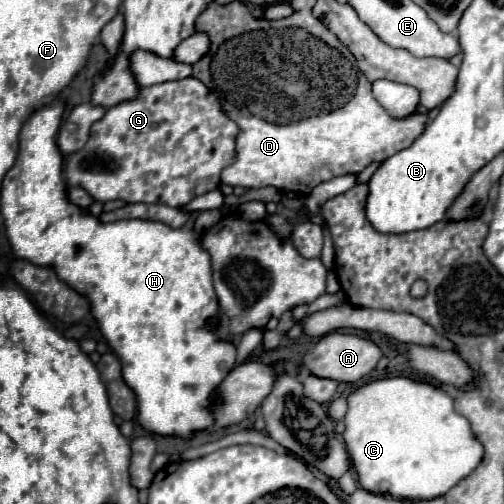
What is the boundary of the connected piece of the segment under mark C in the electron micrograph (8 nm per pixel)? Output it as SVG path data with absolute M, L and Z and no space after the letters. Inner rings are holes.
M397 376L397 378L383 378L383 380L373 380L361 388L357 388L355 392L351 392L347 396L347 414L343 418L345 422L345 432L343 432L343 438L345 438L345 444L347 444L347 452L353 460L353 466L359 474L359 482L365 490L371 490L373 494L387 494L387 496L393 496L393 498L407 498L407 500L433 500L437 496L445 496L453 486L457 486L463 478L467 478L467 474L471 474L471 470L475 470L475 466L479 466L481 458L483 458L483 444L475 438L473 430L471 430L471 424L455 412L455 406L453 406L453 398L439 386L433 386L429 382L417 382L417 380L411 380L411 378L405 378L405 376Z

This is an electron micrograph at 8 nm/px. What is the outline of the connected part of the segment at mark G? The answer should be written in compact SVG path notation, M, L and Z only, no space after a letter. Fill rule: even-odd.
M189 76L183 80L153 84L141 88L137 100L127 100L113 106L91 126L87 144L69 154L65 160L65 182L69 186L85 188L89 196L99 202L123 200L181 208L193 198L203 196L221 184L223 168L233 164L237 158L235 140L239 132L239 126L227 116L219 98L201 80Z

